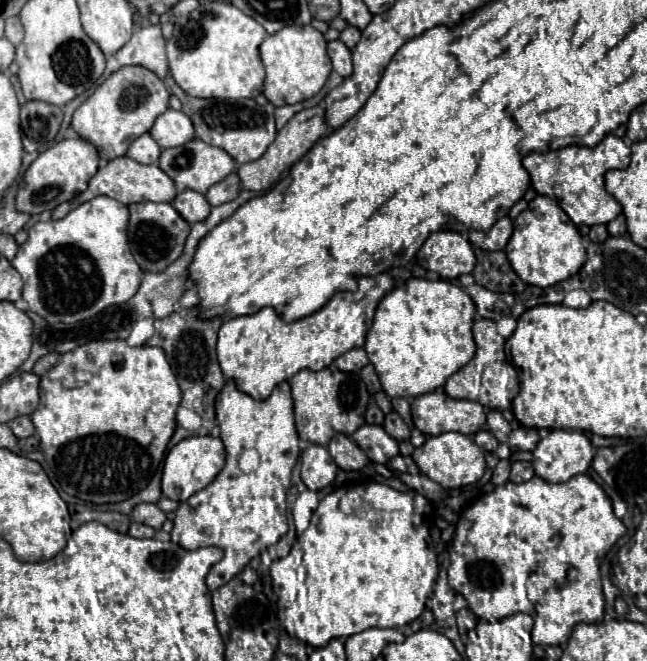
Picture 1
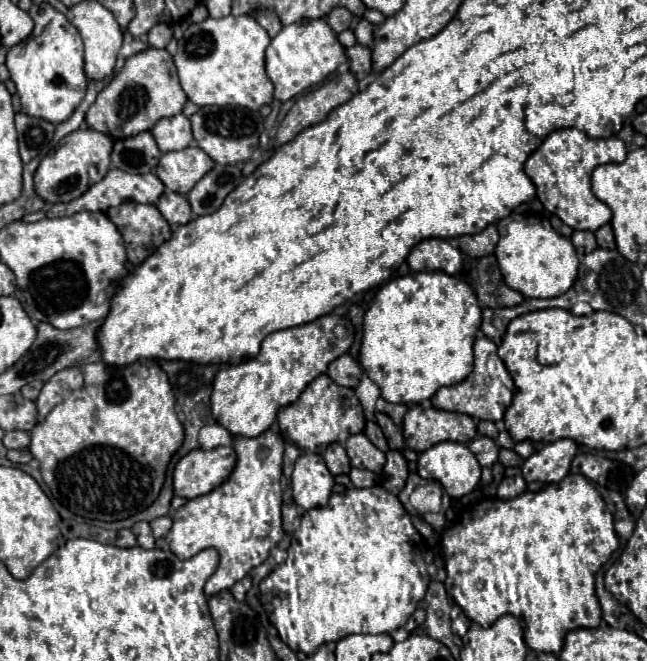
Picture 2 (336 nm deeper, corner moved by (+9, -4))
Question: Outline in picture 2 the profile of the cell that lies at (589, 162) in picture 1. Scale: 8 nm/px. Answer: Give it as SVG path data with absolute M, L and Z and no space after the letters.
M568 127L550 133L544 143L528 157L528 161L524 163L524 171L536 185L538 199L550 213L560 217L572 229L596 231L602 225L610 223L612 211L592 193L592 171L604 163L622 163L626 159L626 153L628 149L618 137L592 139L584 131Z

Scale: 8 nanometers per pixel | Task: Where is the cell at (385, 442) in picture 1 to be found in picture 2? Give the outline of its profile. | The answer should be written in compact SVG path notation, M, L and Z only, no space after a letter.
M364 433L350 435L344 447L346 447L346 453L350 457L352 467L368 469L368 471L374 471L376 475L380 475L380 471L386 463L386 457Z

